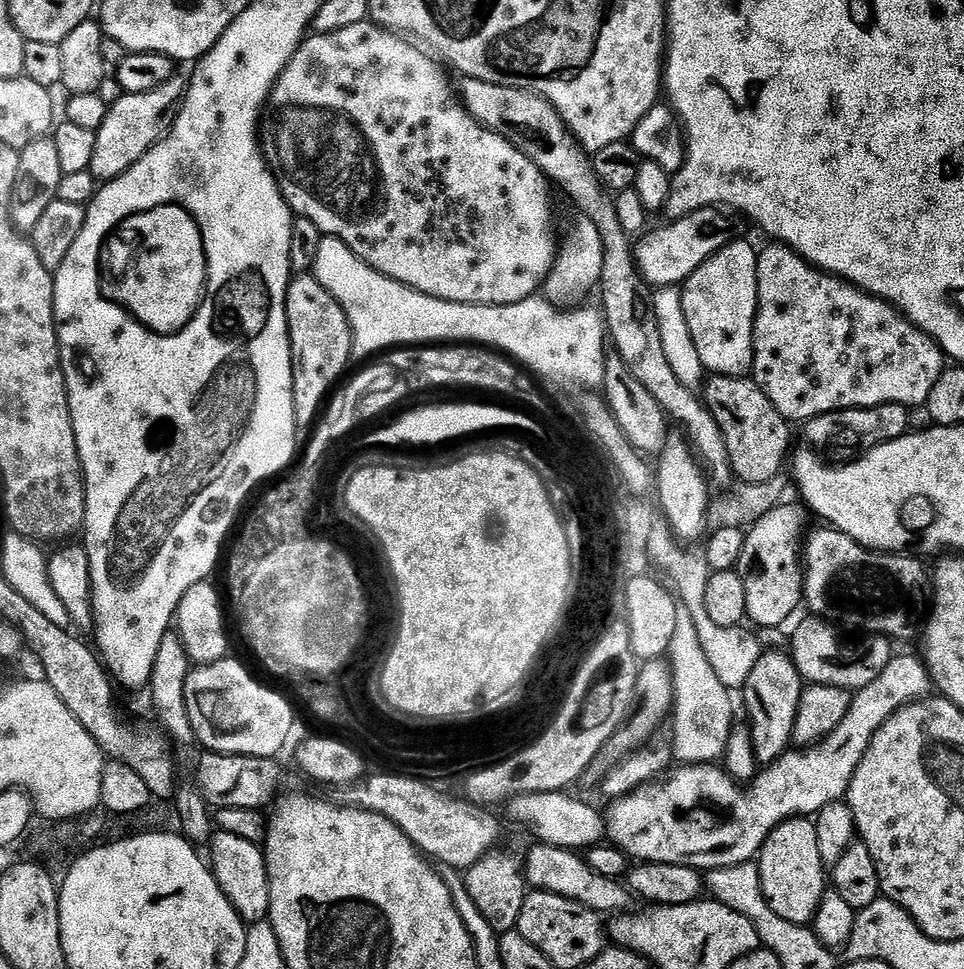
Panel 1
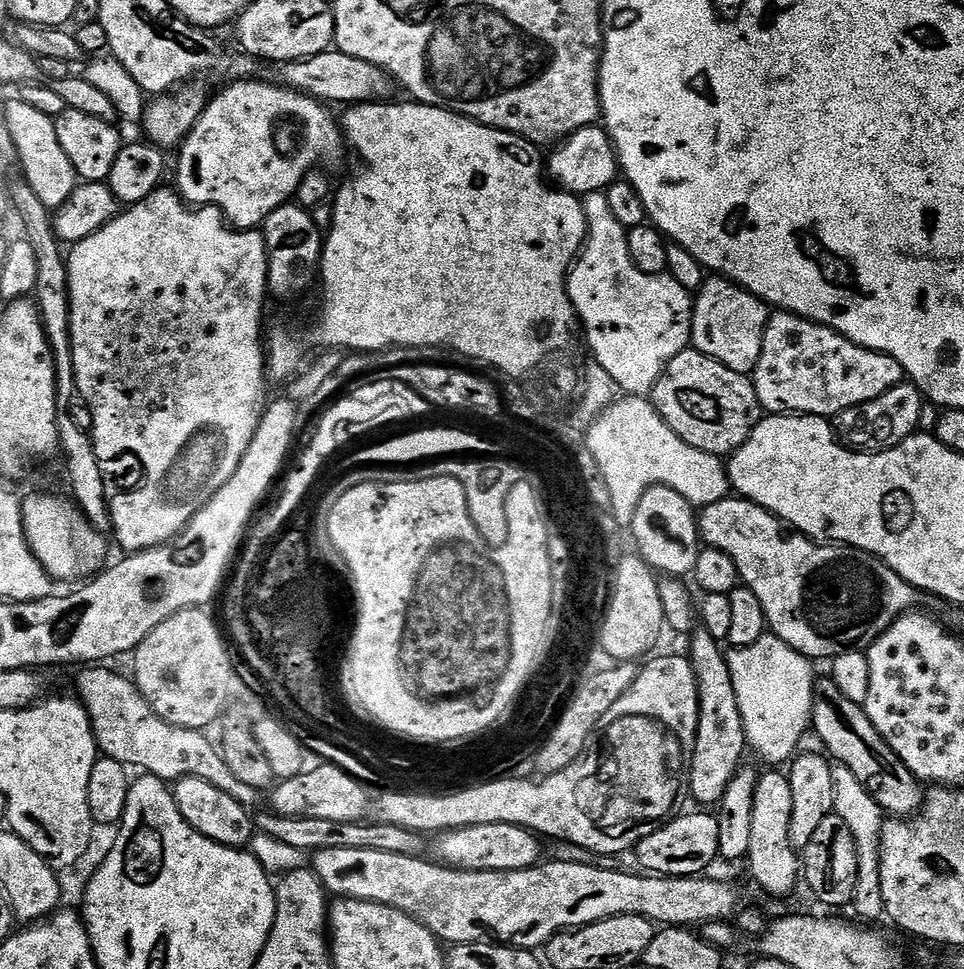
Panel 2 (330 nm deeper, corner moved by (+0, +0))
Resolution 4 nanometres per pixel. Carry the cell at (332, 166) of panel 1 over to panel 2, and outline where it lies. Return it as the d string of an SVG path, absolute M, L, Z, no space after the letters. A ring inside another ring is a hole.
M240 78L225 92L213 95L198 122L178 149L176 184L178 195L189 206L219 208L225 221L237 230L256 230L278 206L289 203L297 195L308 172L317 166L326 166L340 156L342 128L327 112L321 101L293 88L275 82L263 84L260 80Z

